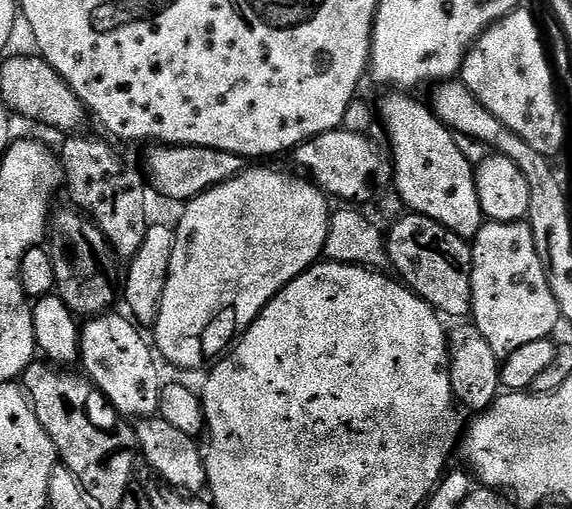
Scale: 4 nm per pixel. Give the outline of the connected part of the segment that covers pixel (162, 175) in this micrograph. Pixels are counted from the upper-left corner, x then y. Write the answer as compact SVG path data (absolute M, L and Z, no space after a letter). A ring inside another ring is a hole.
M166 145L150 149L153 150L145 157L146 170L144 169L148 184L152 188L154 185L163 196L170 197L178 203L190 201L211 187L227 183L232 177L244 173L247 168L246 158L235 155L231 151L219 151L211 147Z

